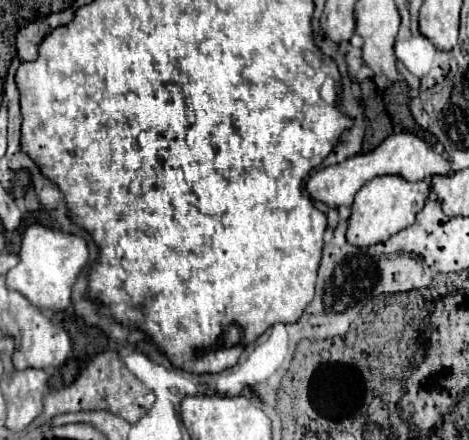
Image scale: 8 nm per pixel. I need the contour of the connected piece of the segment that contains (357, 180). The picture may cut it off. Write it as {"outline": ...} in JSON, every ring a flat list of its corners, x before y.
{"outline":[[395,132,389,138,383,140,375,150,367,154,357,154,341,164,333,164,327,168,317,170,309,180,307,180,307,192,311,194,313,200,319,200,327,206,351,206,355,194,375,176,383,174,395,174,403,176,405,180,417,182,417,180,427,180,437,174,451,174,451,160,445,158,441,152,437,152,427,140,419,138,413,132]]}

